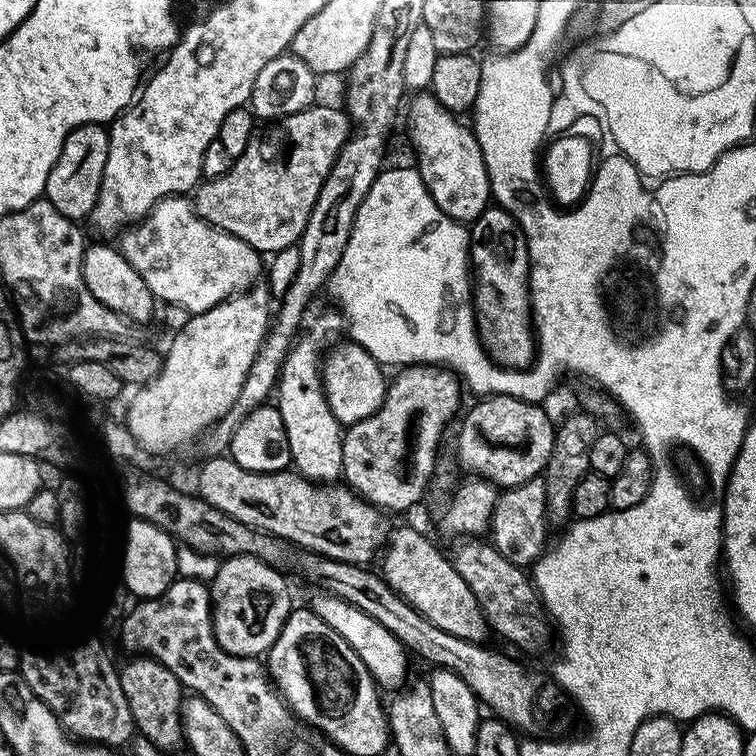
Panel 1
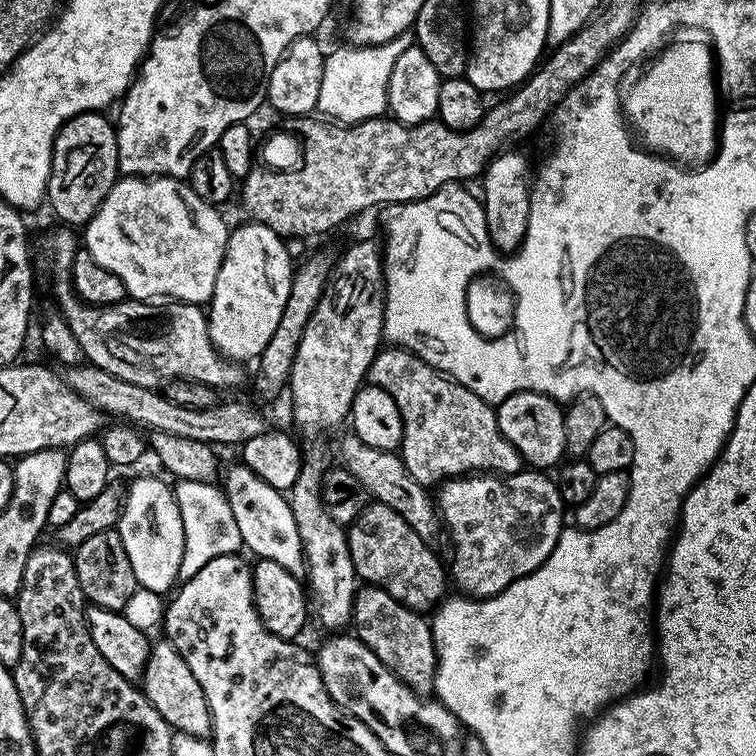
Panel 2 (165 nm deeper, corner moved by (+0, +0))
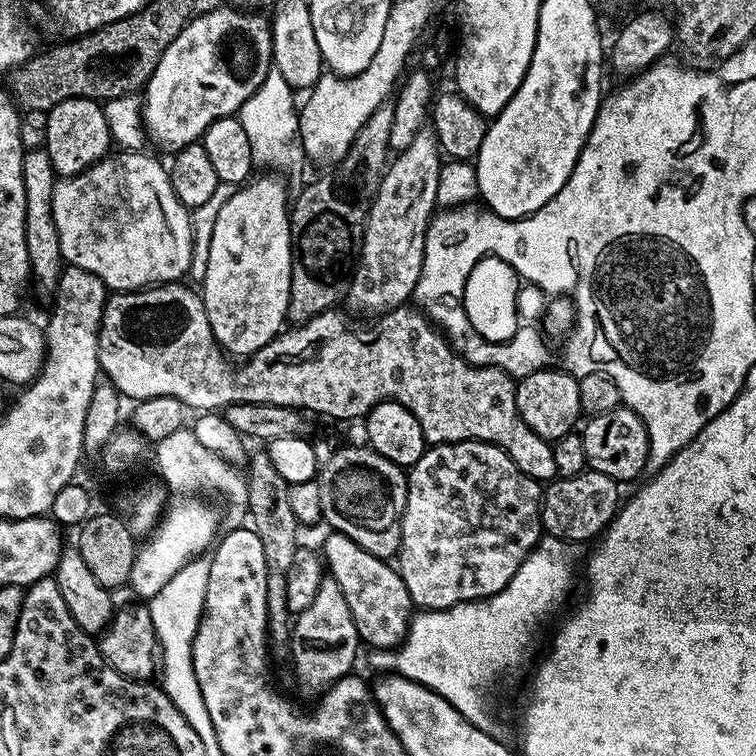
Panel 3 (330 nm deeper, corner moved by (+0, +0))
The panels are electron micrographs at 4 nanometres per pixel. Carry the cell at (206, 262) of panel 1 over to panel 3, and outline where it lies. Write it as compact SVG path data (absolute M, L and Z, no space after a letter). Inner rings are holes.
M120 150L115 154L109 154L103 160L98 161L94 166L90 166L79 176L60 178L56 181L54 190L54 226L58 226L58 242L64 255L65 261L71 267L90 270L90 274L98 274L102 282L113 293L135 292L141 288L155 286L157 284L171 284L180 282L189 275L191 270L192 256L192 217L190 210L178 202L178 194L174 194L174 186L168 177L168 168L160 165L152 156L147 156L144 150Z

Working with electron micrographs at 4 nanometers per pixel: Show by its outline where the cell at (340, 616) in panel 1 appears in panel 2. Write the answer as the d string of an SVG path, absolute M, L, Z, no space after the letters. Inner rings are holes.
M236 462L225 474L222 491L230 502L234 522L238 522L241 545L245 549L249 548L253 557L273 560L278 562L278 566L282 566L282 570L290 570L290 574L303 577L306 569L302 538L298 538L298 522L294 522L287 495L258 478L258 474L254 474L254 470L250 470L243 462Z

